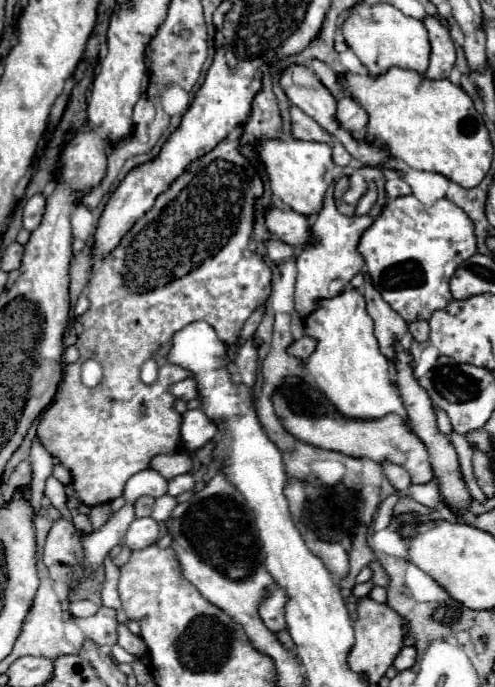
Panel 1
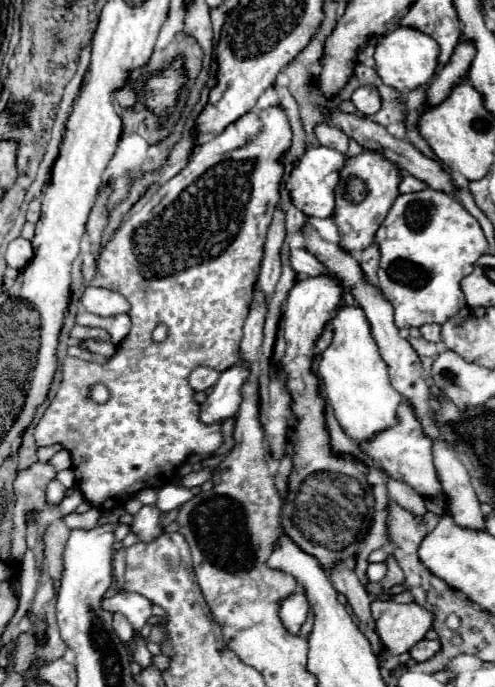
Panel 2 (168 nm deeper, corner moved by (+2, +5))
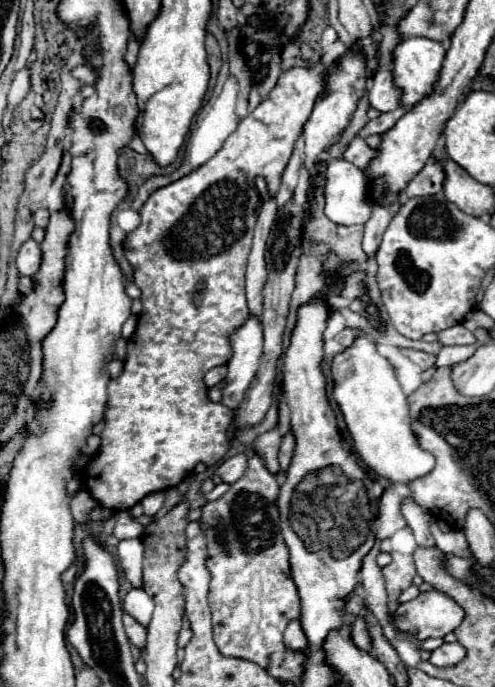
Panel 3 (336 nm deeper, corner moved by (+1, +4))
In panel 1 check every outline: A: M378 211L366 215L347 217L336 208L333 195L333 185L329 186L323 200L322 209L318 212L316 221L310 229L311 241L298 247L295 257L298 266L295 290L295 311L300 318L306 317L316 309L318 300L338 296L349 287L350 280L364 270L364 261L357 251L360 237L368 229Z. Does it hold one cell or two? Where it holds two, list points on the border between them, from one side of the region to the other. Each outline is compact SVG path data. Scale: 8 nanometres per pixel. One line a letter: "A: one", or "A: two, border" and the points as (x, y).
A: one

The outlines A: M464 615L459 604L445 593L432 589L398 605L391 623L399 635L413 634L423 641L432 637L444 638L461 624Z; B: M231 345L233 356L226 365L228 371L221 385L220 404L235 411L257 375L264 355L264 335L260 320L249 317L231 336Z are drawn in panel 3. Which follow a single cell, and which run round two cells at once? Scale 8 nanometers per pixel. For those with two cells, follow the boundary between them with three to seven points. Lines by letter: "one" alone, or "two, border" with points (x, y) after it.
A: one
B: one

